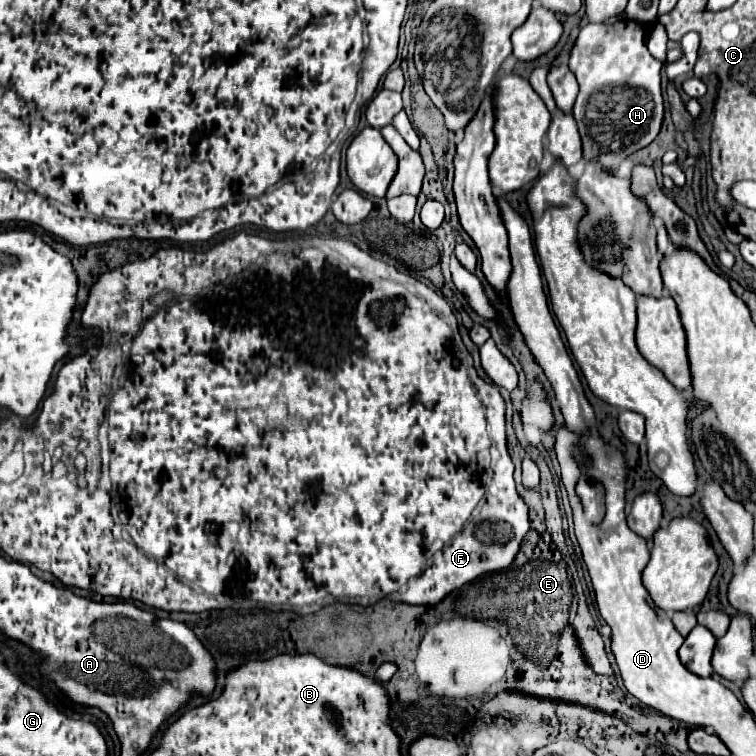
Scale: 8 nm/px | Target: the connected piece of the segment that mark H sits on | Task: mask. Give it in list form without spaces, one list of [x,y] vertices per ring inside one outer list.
[[[623,19],[611,25],[593,25],[587,23],[581,27],[577,37],[577,47],[573,47],[573,55],[569,57],[569,69],[575,73],[579,83],[579,97],[575,101],[573,117],[579,125],[583,143],[585,143],[585,159],[601,159],[605,167],[619,167],[619,163],[631,153],[647,147],[661,131],[663,123],[663,93],[661,93],[661,61],[657,61],[645,47],[647,27],[643,23]]]

